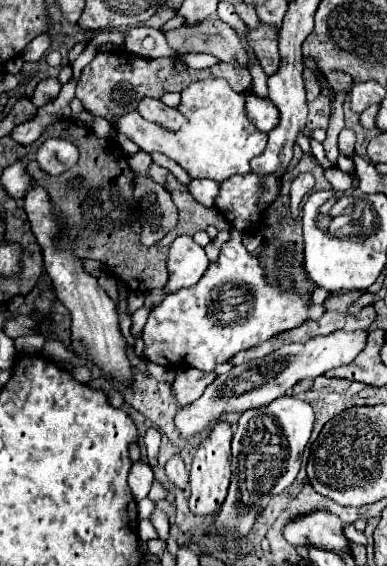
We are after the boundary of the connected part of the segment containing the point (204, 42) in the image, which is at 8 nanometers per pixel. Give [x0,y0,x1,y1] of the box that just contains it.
[167,19,247,65]

